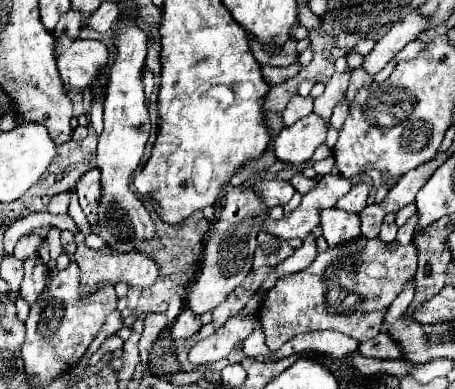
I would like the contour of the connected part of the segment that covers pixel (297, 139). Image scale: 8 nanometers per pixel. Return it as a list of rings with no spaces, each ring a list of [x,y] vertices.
[[[311,113],[291,127],[285,127],[273,141],[273,149],[279,161],[303,163],[309,161],[319,145],[327,139],[327,121]]]

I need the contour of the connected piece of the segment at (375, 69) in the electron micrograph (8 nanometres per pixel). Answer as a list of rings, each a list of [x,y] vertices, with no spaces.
[[[407,15],[403,17],[385,37],[381,37],[373,51],[369,55],[363,57],[363,71],[367,75],[377,75],[409,41],[417,39],[423,31],[427,29],[427,23],[423,23],[423,19],[419,19],[419,15]]]

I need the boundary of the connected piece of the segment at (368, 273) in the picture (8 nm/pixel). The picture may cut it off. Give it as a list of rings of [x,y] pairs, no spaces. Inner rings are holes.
[[[359,239],[355,243],[349,243],[347,247],[335,247],[335,249],[327,249],[325,253],[319,253],[317,259],[313,261],[311,267],[293,273],[293,275],[285,275],[281,277],[265,295],[261,307],[259,307],[259,321],[261,321],[261,329],[265,335],[265,345],[271,351],[277,351],[283,343],[287,343],[289,339],[293,339],[299,333],[307,333],[307,331],[319,331],[319,329],[335,329],[339,333],[345,333],[357,341],[367,341],[373,339],[379,333],[383,315],[387,311],[387,307],[393,303],[393,299],[403,291],[407,279],[413,279],[417,271],[417,249],[413,243],[409,245],[399,245],[397,241],[393,243],[383,243],[381,239]],[[329,281],[337,281],[341,285],[341,297],[333,303],[327,305],[327,285]],[[353,293],[355,295],[355,303],[353,305],[345,305],[345,295]]]

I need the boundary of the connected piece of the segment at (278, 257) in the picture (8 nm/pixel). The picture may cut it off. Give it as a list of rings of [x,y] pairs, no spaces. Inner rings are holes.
[[[261,231],[259,233],[259,247],[257,247],[255,259],[253,259],[253,267],[279,265],[291,253],[293,253],[293,247],[285,239],[279,239],[279,237],[275,237],[275,235],[267,233],[267,231]]]

